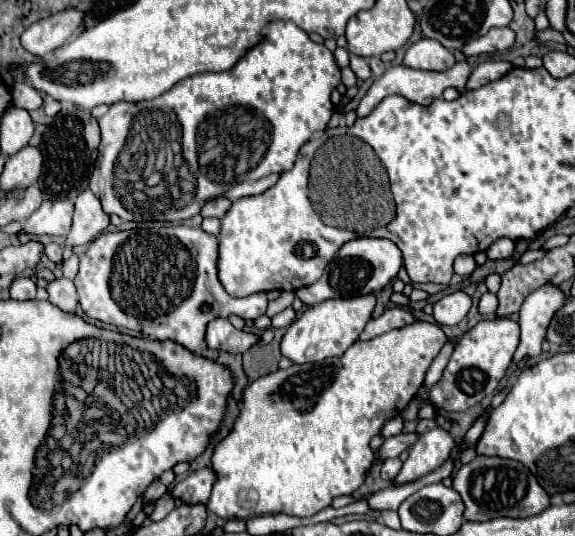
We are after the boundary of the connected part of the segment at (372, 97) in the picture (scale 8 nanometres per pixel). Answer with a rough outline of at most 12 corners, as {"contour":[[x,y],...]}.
{"contour":[[467,62],[445,72],[389,66],[357,106],[365,118],[387,96],[429,106],[449,86],[465,92]]}

